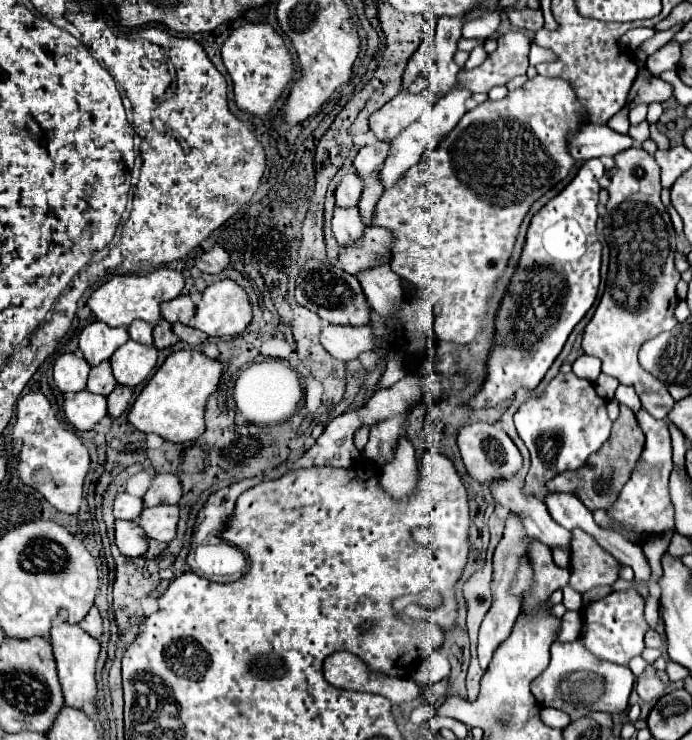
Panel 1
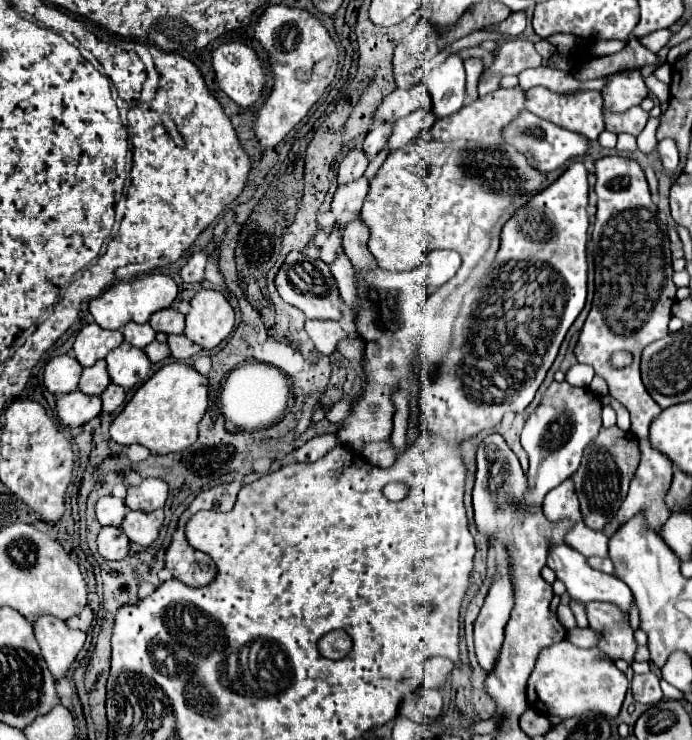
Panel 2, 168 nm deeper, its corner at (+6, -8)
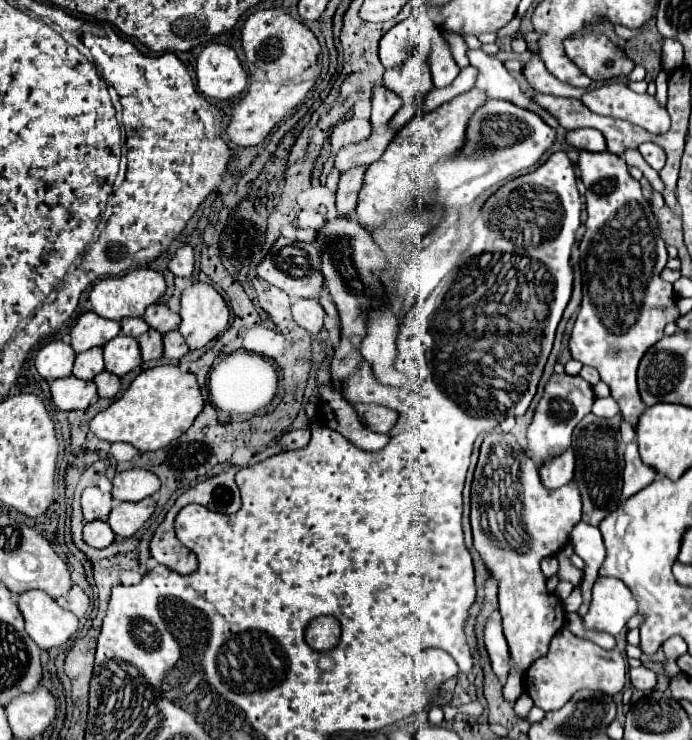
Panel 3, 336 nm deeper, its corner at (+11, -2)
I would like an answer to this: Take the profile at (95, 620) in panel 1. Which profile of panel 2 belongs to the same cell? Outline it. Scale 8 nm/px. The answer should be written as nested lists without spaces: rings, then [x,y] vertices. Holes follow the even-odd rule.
[[[87,605],[87,607],[83,609],[83,613],[79,613],[79,615],[71,617],[71,619],[67,621],[67,625],[69,625],[71,629],[81,629],[81,631],[87,631],[87,629],[91,627],[91,621],[93,621],[93,611],[91,611],[91,607]]]

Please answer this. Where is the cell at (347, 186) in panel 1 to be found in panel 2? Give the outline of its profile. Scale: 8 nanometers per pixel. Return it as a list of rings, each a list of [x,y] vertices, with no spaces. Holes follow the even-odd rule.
[[[361,147],[351,149],[341,161],[339,161],[339,183],[343,185],[345,181],[353,181],[357,177],[361,177],[367,169],[367,155],[363,153]]]

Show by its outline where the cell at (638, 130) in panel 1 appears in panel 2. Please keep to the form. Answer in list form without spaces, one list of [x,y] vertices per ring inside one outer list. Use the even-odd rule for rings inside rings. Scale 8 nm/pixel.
[[[635,105],[633,109],[627,109],[623,113],[613,113],[613,111],[603,111],[603,117],[605,117],[605,129],[611,131],[611,133],[631,133],[633,137],[637,137],[647,119],[649,119],[649,113],[643,111],[639,105]]]

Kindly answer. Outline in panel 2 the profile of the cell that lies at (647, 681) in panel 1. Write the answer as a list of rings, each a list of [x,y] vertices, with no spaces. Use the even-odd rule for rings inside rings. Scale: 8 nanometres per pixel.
[[[645,673],[645,675],[633,675],[631,681],[631,691],[637,703],[645,705],[655,705],[657,701],[663,699],[663,691],[659,687],[659,677],[655,673]]]

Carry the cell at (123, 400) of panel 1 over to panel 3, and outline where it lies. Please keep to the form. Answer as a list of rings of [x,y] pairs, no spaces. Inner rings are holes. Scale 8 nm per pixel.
[[[102,371],[94,377],[94,383],[98,387],[98,395],[102,399],[112,399],[118,391],[120,391],[120,379],[114,375],[114,373],[108,373],[108,371]]]

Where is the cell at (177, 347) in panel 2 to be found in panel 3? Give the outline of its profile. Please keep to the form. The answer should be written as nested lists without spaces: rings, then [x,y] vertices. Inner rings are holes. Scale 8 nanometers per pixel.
[[[168,331],[162,335],[162,339],[164,339],[164,357],[166,359],[178,361],[180,357],[184,357],[190,351],[188,345],[184,343],[184,337],[178,331]]]

